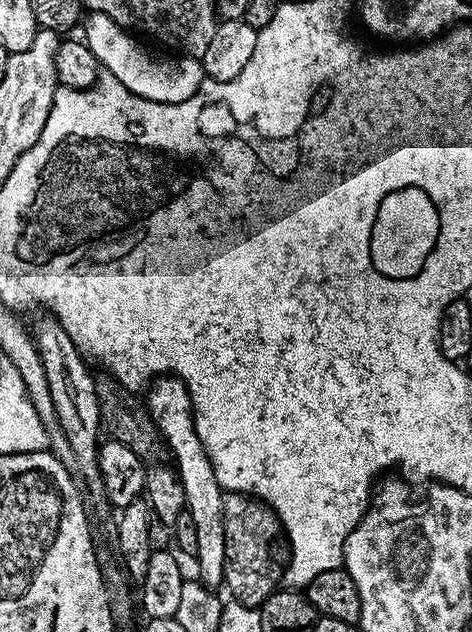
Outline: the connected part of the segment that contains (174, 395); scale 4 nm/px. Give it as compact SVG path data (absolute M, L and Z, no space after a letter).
M165 374L154 379L148 388L149 413L157 419L161 437L169 446L177 473L181 475L186 509L191 514L191 522L195 522L195 542L197 543L195 559L197 559L198 572L196 575L208 589L220 589L225 579L223 570L225 561L223 489L215 478L215 470L211 466L211 458L207 458L207 450L203 446L203 442L199 442L199 434L195 430L193 421L193 403L189 397L189 391L185 383L172 374Z

